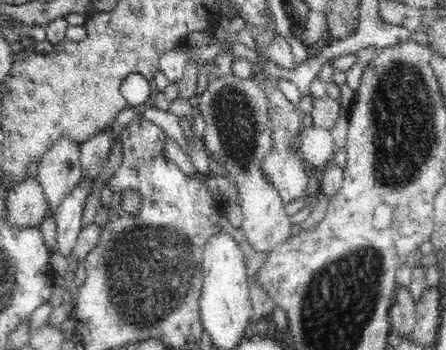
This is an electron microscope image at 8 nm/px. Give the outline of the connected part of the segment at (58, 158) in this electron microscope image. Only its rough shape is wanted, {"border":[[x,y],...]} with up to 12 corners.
{"border":[[60,136],[37,179],[47,216],[81,182],[81,143]]}

